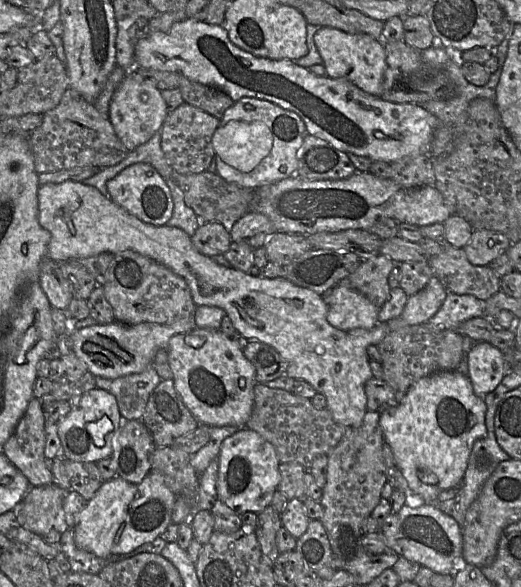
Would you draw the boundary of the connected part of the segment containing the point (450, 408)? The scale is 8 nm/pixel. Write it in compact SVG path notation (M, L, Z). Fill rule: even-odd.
M459 370L439 371L418 380L395 407L380 413L379 424L384 443L387 443L398 463L409 489L426 503L438 503L438 495L445 489L462 483L474 443L487 435L485 424L487 407L477 396L469 378Z

